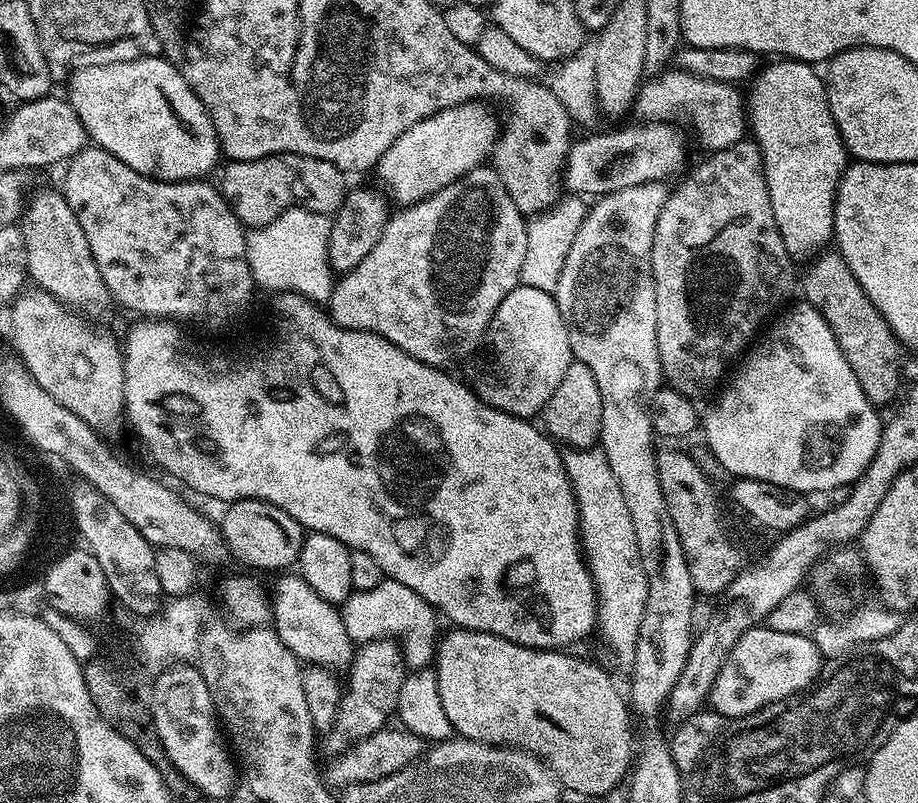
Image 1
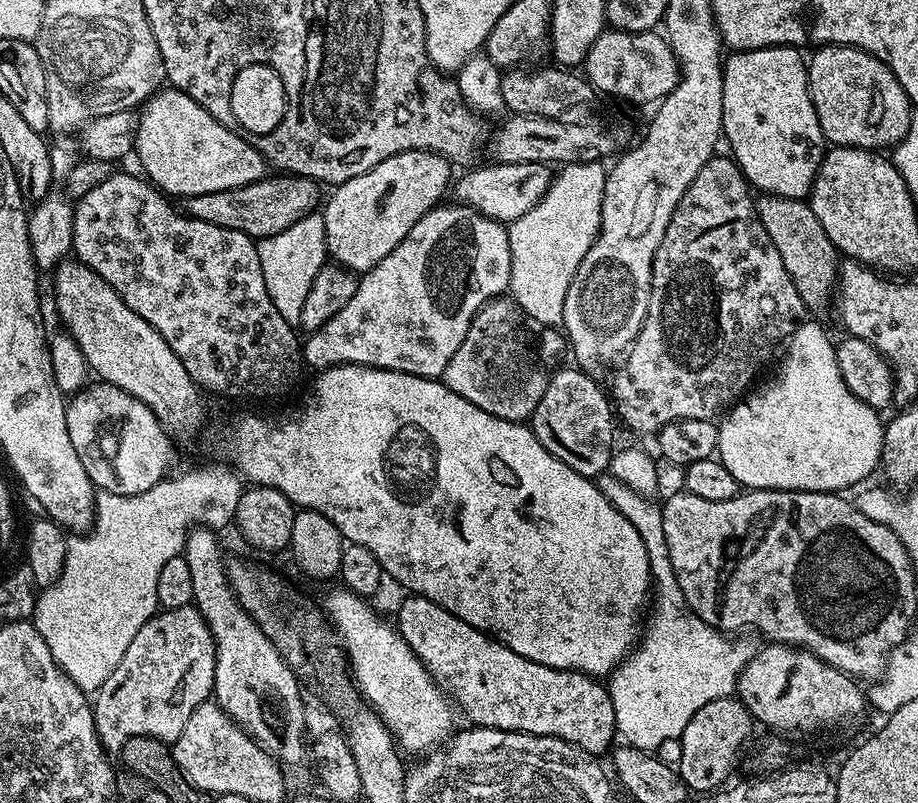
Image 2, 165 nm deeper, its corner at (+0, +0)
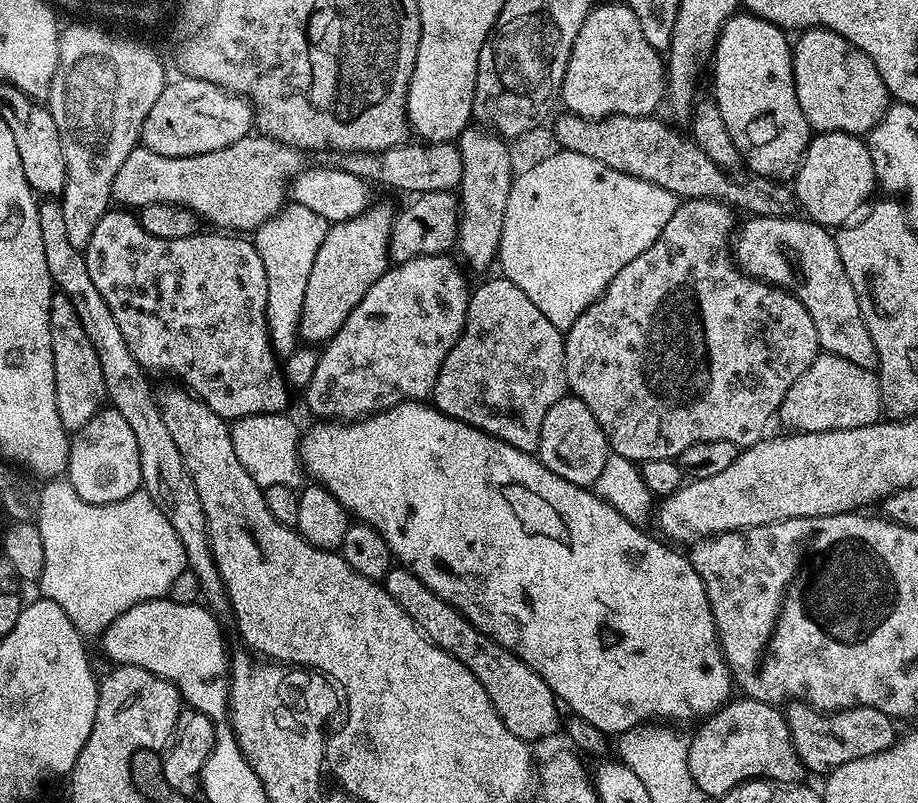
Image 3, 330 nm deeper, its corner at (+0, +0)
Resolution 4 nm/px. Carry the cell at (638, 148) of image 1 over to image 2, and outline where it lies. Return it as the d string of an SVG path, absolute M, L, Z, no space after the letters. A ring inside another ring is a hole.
M488 162L485 168L473 167L460 181L455 181L455 199L469 208L478 210L483 216L489 216L491 220L498 220L507 226L513 224L526 210L530 210L546 194L546 190L552 185L553 169L547 164L535 164L534 162L510 162L509 164L497 164Z

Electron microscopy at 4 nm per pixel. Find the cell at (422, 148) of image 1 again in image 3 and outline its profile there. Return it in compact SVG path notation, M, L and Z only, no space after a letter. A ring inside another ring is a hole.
M373 203L358 218L350 218L346 222L338 222L329 227L326 238L322 238L322 246L318 246L318 255L314 258L314 266L310 269L310 279L306 282L306 298L302 301L302 318L300 319L300 340L308 346L323 346L338 330L342 330L342 322L350 318L350 310L366 298L366 290L382 278L382 274L390 267L388 243L392 233L394 208L388 204Z

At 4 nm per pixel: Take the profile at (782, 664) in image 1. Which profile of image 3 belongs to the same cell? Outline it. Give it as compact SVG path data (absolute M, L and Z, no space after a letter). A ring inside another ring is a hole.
M792 702L787 705L786 719L794 750L798 750L809 773L830 773L854 758L884 752L898 739L897 721L873 708L845 708L842 712L826 713L803 702Z

